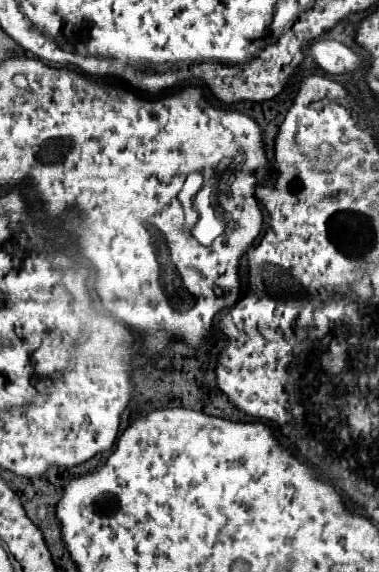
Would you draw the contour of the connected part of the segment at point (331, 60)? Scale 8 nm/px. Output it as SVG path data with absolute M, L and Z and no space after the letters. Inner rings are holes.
M315 40L309 44L309 54L315 64L327 74L345 74L359 66L361 58L347 46L335 40Z

